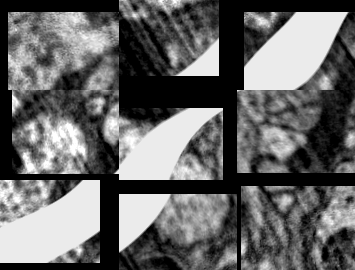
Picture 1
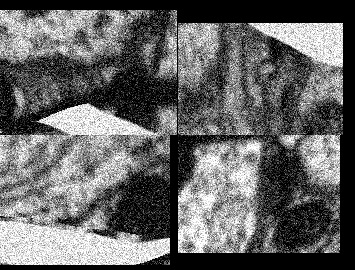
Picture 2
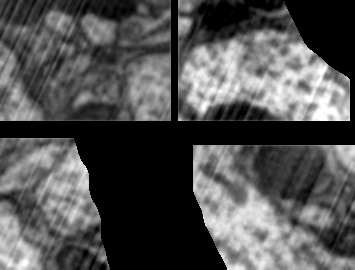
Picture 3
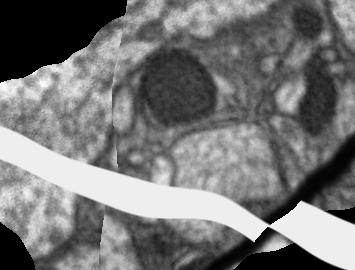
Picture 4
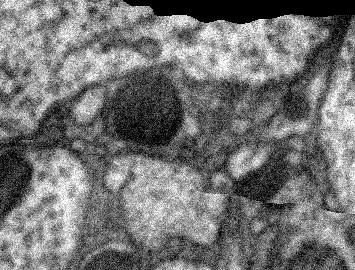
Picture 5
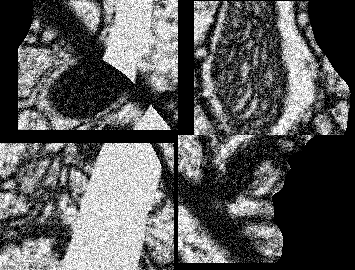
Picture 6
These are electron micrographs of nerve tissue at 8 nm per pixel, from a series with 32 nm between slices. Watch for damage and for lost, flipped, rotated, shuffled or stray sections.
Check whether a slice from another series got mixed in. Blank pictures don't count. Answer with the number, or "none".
6

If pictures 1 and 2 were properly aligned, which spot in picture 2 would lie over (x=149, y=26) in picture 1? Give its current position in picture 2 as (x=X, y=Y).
(x=164, y=182)

